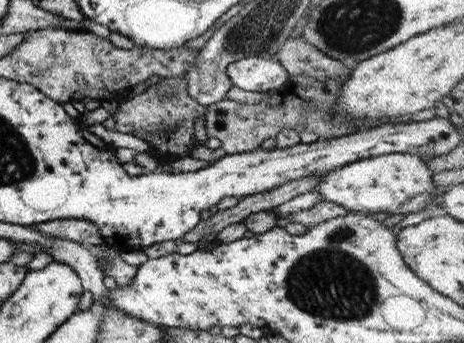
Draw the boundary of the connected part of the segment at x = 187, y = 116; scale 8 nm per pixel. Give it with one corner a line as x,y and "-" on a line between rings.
183,76
153,81
139,96
130,96
118,104
112,114
115,120
114,131
146,142
149,153
158,160
158,165
170,164
177,158
190,156
190,151
196,146
194,121
206,112
206,108
188,97
187,88

